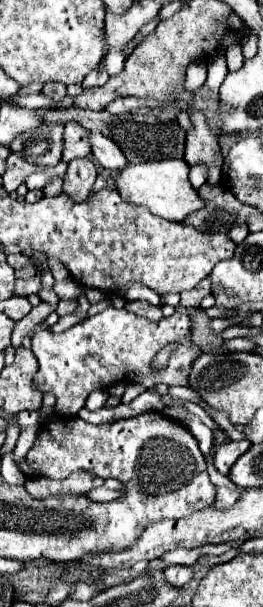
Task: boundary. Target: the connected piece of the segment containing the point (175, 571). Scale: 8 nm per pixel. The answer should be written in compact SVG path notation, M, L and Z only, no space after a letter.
M174 565L164 571L166 583L176 589L182 589L192 579L192 575L194 575L194 567L186 567L186 565Z

